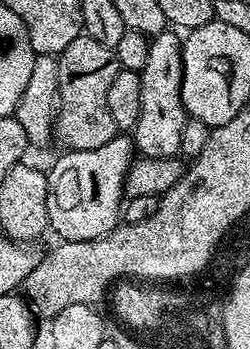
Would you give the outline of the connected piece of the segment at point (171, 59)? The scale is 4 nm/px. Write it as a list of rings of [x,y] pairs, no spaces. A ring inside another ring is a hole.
[[[172,29],[152,35],[147,52],[147,64],[140,70],[143,93],[140,100],[139,120],[131,131],[136,153],[143,158],[176,158],[181,154],[180,140],[187,121],[181,99],[183,84],[182,39]]]

